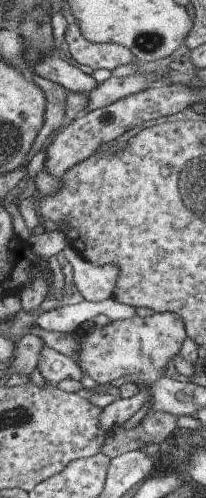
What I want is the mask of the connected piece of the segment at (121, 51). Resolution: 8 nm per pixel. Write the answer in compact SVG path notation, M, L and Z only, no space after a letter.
M72 18L69 20L65 40L74 61L91 67L94 71L101 69L110 71L122 67L122 65L130 65L130 63L139 64L137 58L130 53L130 49L126 49L122 45L86 41L84 35L80 33L78 23Z

